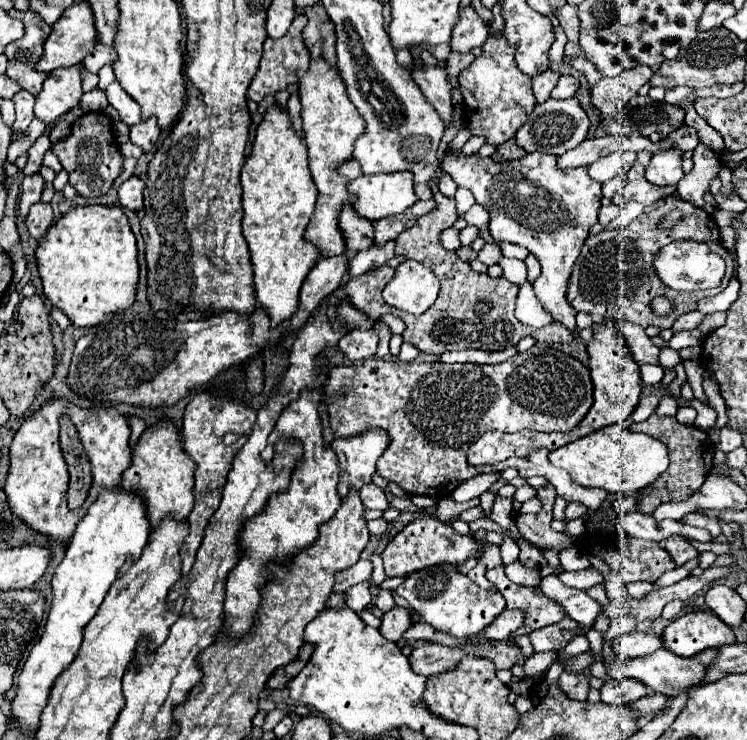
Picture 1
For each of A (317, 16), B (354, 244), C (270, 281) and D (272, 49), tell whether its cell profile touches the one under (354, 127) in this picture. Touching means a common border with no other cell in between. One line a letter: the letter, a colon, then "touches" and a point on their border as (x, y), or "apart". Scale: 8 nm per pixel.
A: touches (321, 55)
B: touches (339, 227)
C: touches (315, 199)
D: touches (304, 70)

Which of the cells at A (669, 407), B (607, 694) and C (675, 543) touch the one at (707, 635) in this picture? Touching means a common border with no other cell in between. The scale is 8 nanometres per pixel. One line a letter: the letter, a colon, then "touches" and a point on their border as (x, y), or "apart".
A: apart
B: apart
C: apart

